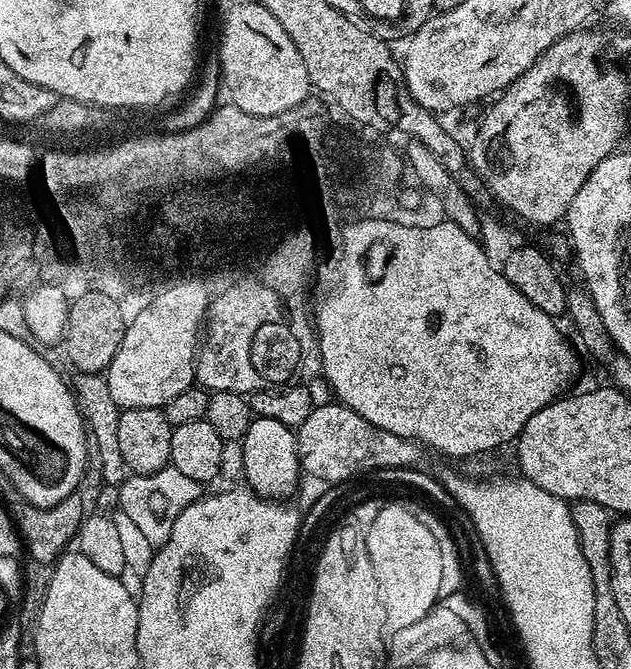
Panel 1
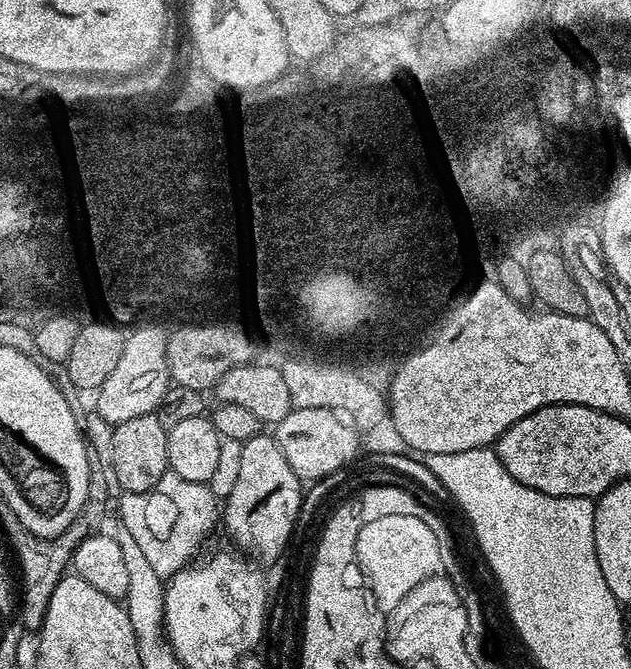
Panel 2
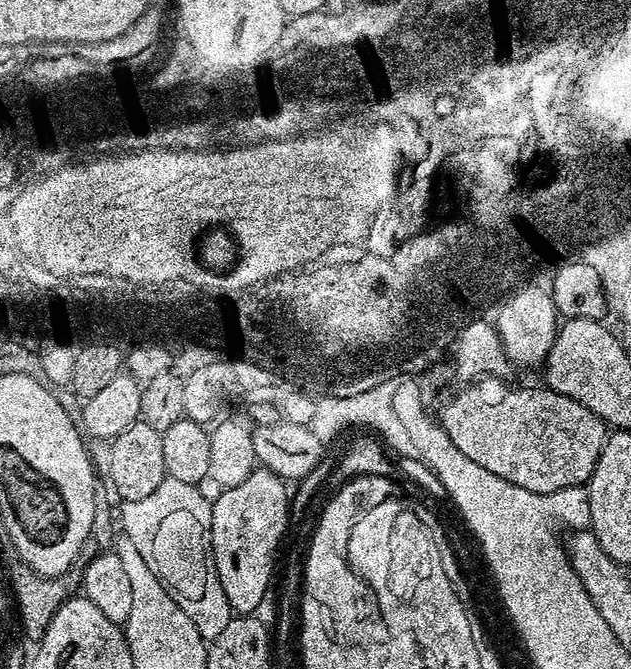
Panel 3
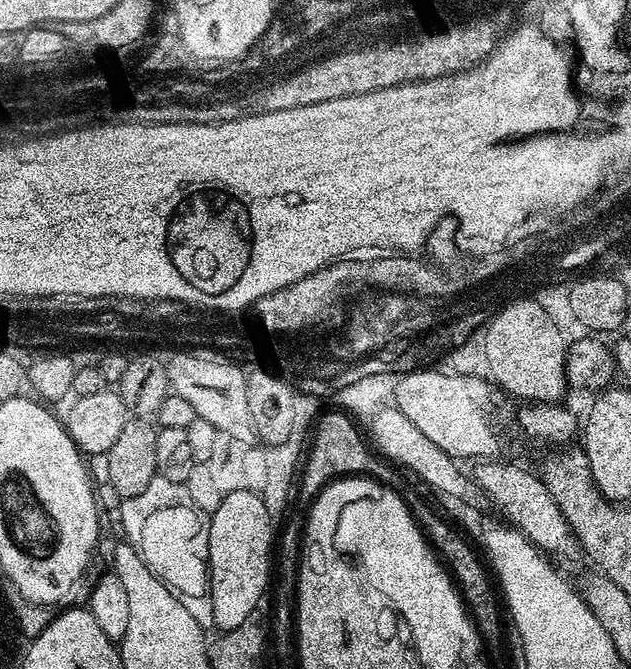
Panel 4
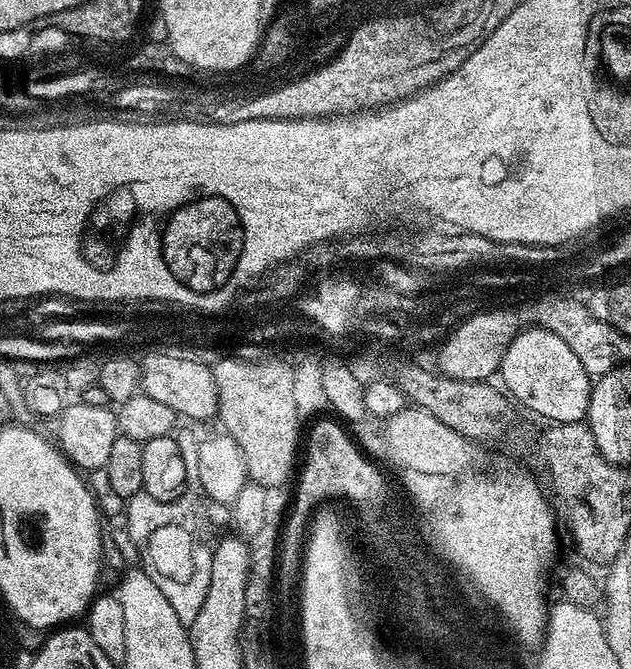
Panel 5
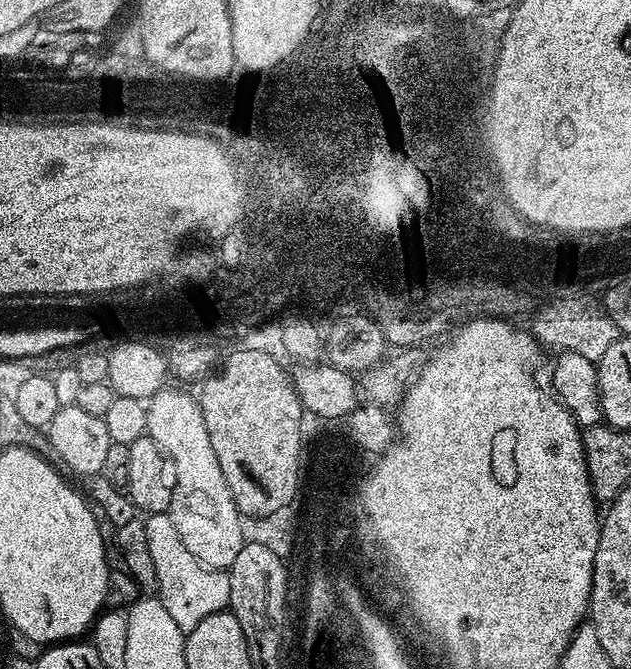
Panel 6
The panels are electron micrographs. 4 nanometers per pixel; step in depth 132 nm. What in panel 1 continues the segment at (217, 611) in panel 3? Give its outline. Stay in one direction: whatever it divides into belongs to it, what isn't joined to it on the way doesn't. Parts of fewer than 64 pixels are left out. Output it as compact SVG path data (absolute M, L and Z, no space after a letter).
M169 466L154 474L129 475L120 484L119 511L124 512L126 518L131 518L138 525L138 530L142 530L144 537L150 538L153 546L159 546L166 542L166 538L170 538L170 530L178 514L182 514L182 510L186 510L188 504L200 499L201 495L202 486L198 481Z

